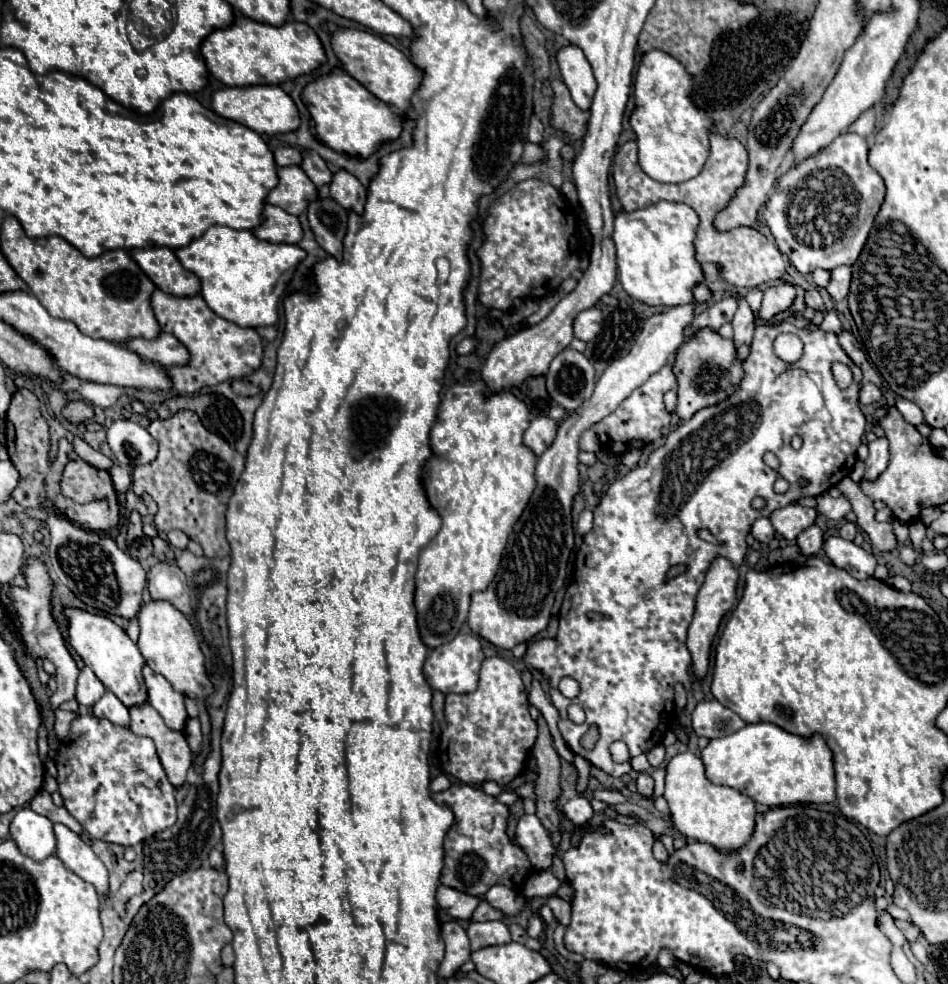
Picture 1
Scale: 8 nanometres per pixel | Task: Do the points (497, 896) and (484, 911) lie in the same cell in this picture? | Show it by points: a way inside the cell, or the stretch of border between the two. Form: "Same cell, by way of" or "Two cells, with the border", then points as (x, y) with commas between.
Two cells, with the border (484, 899), (487, 900), (487, 902), (491, 904), (491, 906), (498, 908), (500, 911), (503, 911), (506, 917)

